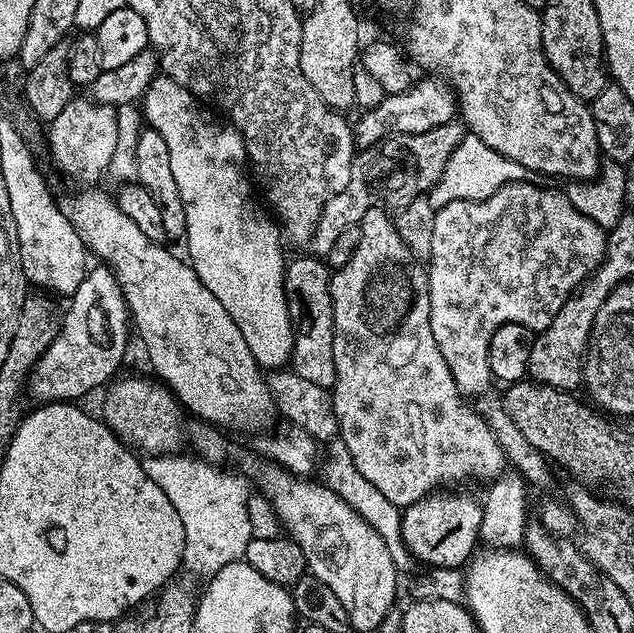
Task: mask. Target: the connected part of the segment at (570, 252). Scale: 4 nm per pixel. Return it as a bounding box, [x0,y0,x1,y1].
[428,181,607,397]

